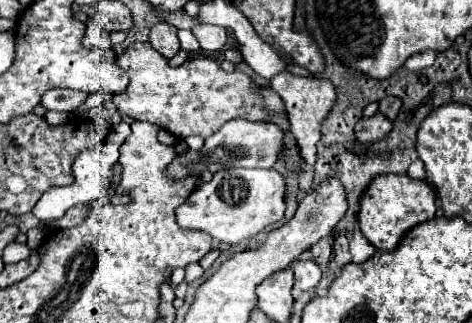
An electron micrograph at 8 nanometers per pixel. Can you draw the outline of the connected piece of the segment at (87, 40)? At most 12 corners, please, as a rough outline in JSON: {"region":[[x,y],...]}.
{"region":[[88,19],[84,45],[88,49],[110,49],[110,33]]}

